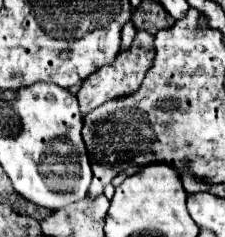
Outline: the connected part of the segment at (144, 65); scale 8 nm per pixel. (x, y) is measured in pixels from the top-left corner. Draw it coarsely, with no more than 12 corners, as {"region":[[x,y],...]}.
{"region":[[136,32],[114,64],[76,94],[82,114],[138,90],[154,58],[154,36]]}

